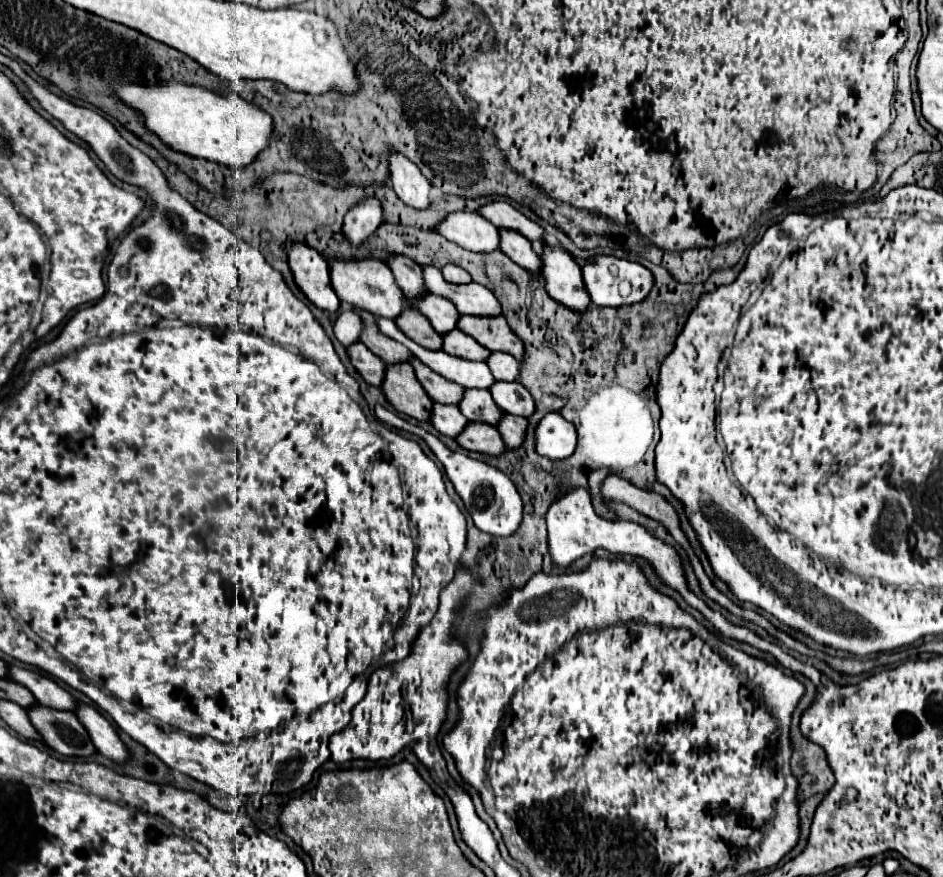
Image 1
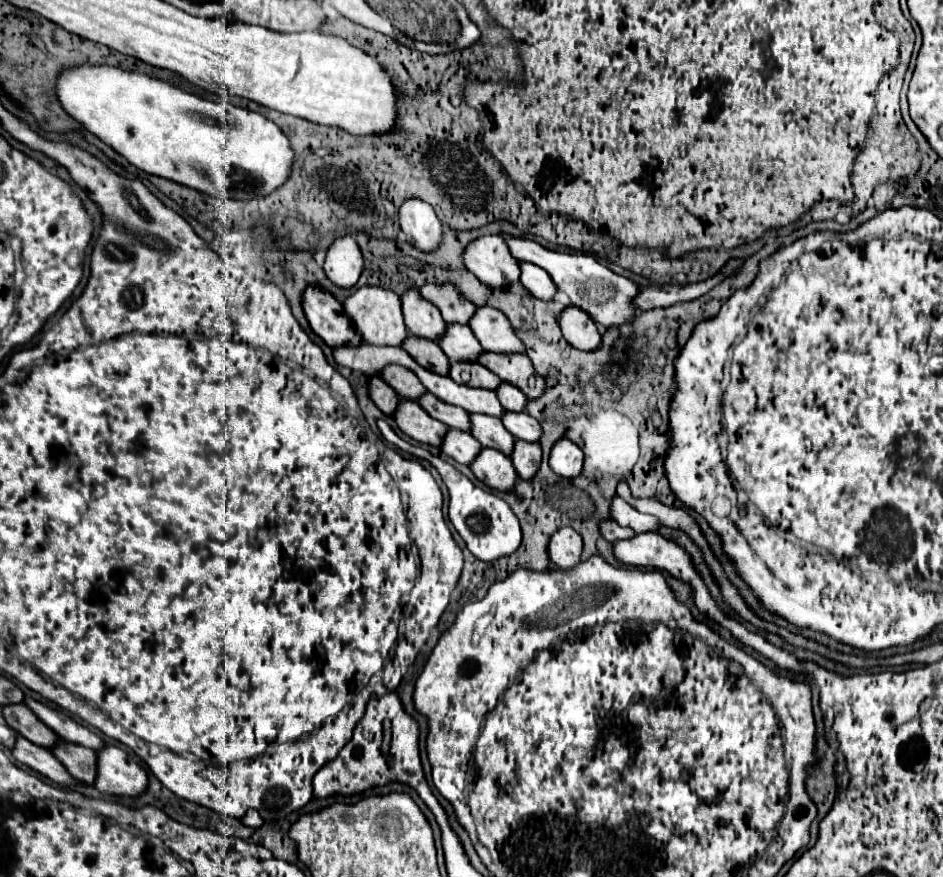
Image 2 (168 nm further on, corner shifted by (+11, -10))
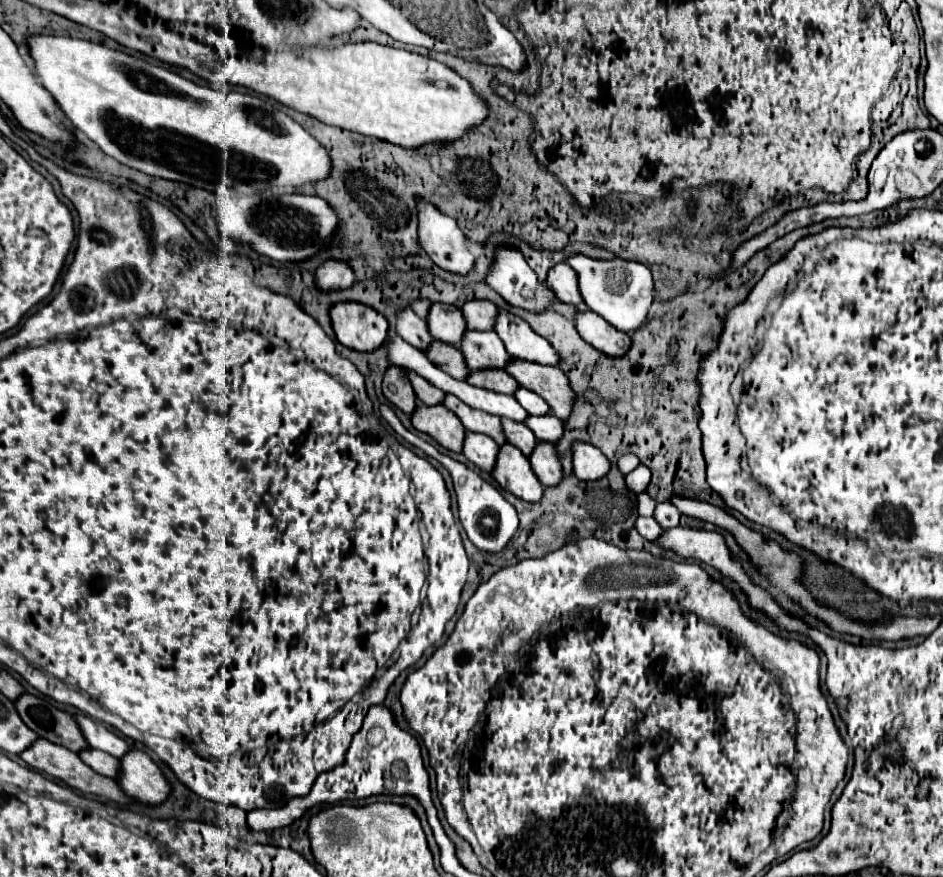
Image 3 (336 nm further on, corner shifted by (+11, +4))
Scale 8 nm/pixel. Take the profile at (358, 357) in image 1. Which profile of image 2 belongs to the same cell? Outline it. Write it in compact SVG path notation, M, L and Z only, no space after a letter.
M379 376L369 378L369 396L375 402L375 406L387 416L393 414L399 402L399 396L393 392L393 388L389 388L389 384L385 384Z

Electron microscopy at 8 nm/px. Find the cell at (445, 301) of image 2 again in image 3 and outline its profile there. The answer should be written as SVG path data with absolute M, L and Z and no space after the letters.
M477 300L477 302L465 304L461 308L461 312L465 314L469 330L485 332L485 330L493 330L495 328L495 320L497 320L497 312L499 310L489 300Z

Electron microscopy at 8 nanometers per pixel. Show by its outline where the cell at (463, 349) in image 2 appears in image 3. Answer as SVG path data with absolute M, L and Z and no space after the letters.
M473 330L465 332L465 342L461 342L461 352L465 354L467 366L471 370L505 370L513 362L513 356L505 350L505 344L495 332L477 334Z

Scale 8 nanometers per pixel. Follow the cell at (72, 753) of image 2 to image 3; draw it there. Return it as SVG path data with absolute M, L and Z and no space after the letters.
M87 748L83 754L81 754L81 760L91 766L97 774L101 776L107 776L107 778L113 778L117 780L119 772L121 772L121 760L113 758L111 754L105 754L101 750L95 750L95 748Z

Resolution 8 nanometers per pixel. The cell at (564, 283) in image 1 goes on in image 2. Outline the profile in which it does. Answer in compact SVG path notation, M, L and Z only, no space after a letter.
M567 306L561 314L559 314L559 326L561 332L565 336L565 340L581 350L589 350L589 348L597 348L597 344L601 342L601 334L593 322L593 318L579 306Z

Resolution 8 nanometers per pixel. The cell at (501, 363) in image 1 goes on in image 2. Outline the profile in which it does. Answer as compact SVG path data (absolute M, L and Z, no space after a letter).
M501 382L501 384L497 386L495 394L497 394L497 398L499 398L499 402L501 402L501 406L503 406L505 410L511 410L511 412L521 412L521 410L525 410L527 396L525 396L519 388L515 388L513 384Z

